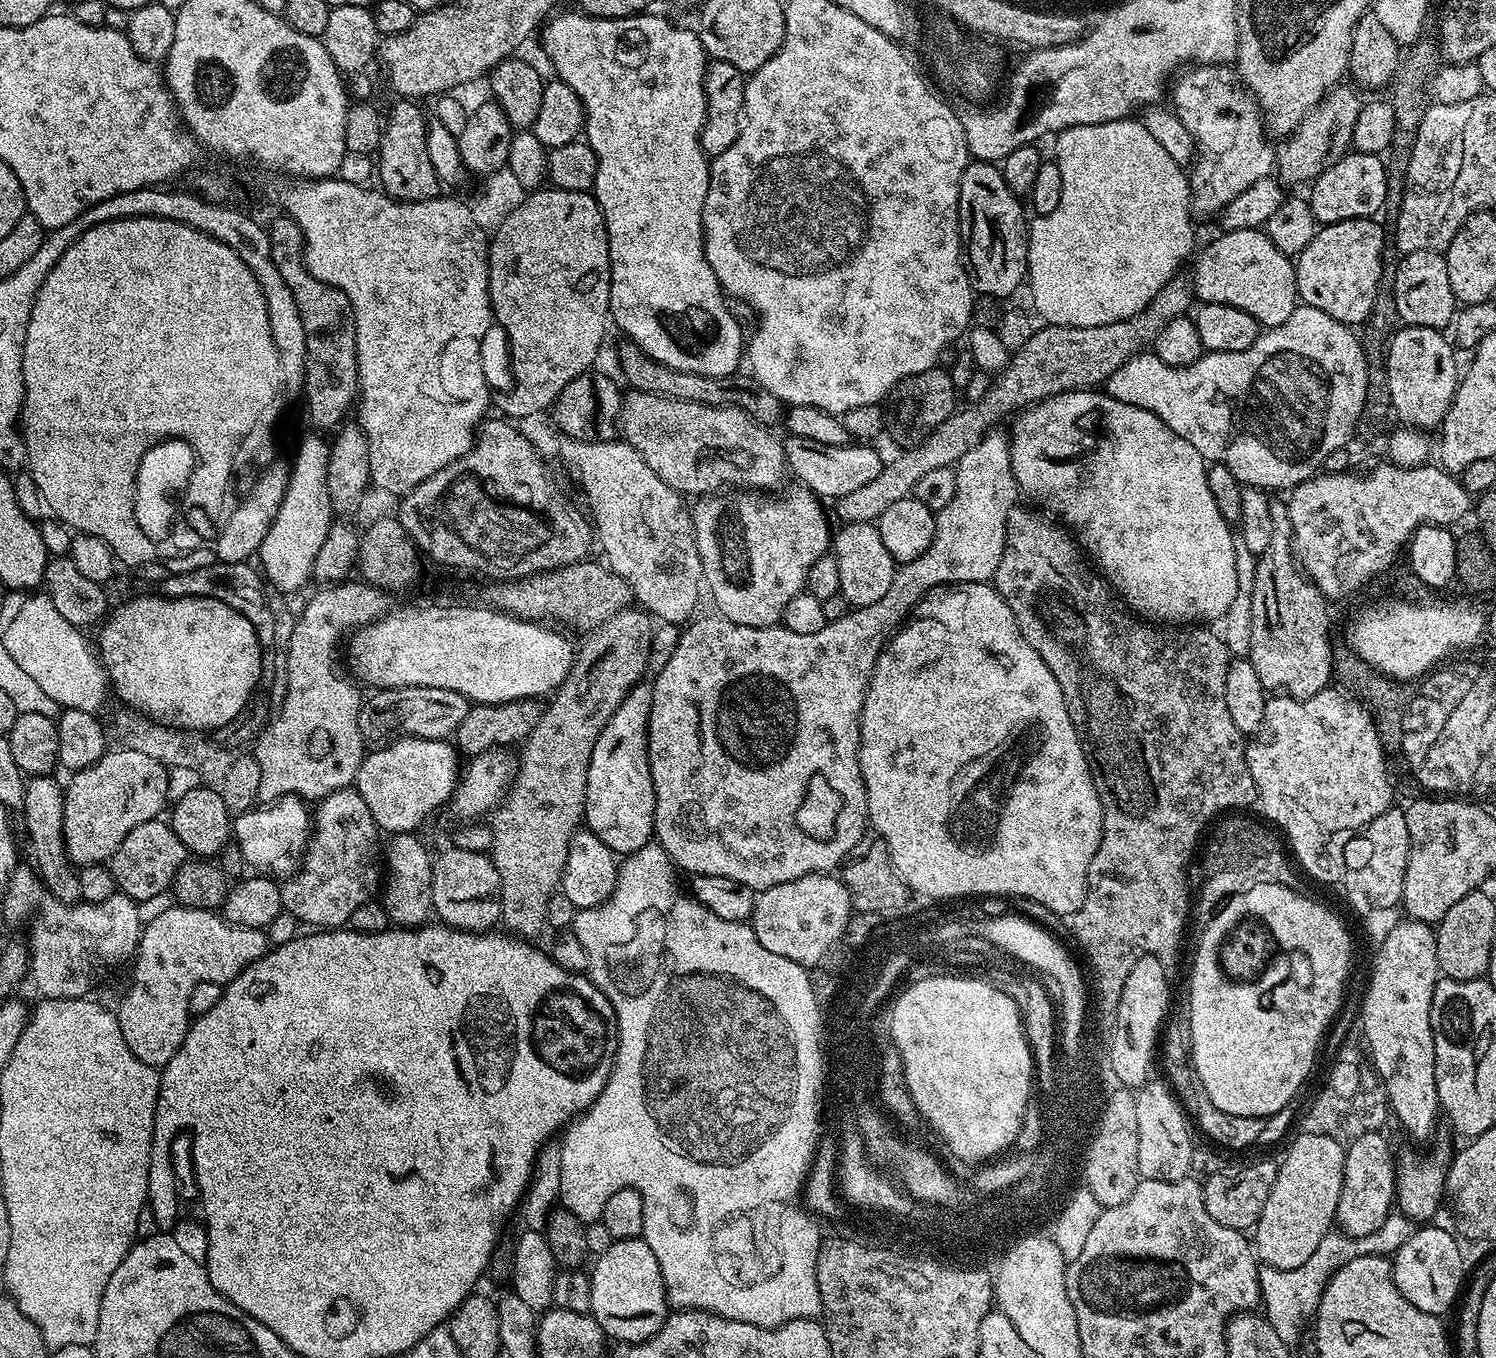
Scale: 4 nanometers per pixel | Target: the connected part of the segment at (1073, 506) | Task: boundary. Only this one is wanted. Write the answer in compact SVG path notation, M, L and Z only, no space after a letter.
M1104 390L1063 392L1057 396L1039 400L1037 404L1023 409L1015 417L1015 420L1016 425L1013 426L1012 432L1010 431L1008 449L1010 450L1010 462L1017 489L1023 495L1025 492L1030 499L1037 500L1041 504L1041 506L1039 505L1041 509L1049 508L1049 510L1044 510L1051 513L1053 517L1061 516L1061 518L1056 518L1059 518L1071 529L1079 547L1087 553L1091 563L1107 577L1115 595L1137 617L1148 622L1163 622L1168 626L1192 626L1197 622L1208 622L1204 620L1217 619L1219 621L1224 617L1238 591L1238 572L1235 570L1236 540L1233 529L1232 532L1228 529L1231 528L1229 521L1224 520L1222 514L1218 514L1218 506L1214 506L1214 494L1210 494L1210 486L1208 485L1206 461L1198 454L1198 450L1194 450L1194 446L1190 446L1190 442L1186 442L1186 438L1174 434L1174 430L1170 430L1170 426L1166 426L1166 422L1162 422L1162 418L1158 418L1150 410L1142 410L1138 406L1118 402L1118 398L1108 395Z

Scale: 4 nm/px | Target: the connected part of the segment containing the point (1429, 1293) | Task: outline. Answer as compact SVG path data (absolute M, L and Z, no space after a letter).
M1432 1226L1417 1227L1413 1235L1391 1257L1392 1277L1397 1290L1410 1303L1418 1306L1418 1310L1443 1317L1444 1311L1452 1303L1453 1307L1461 1295L1462 1285L1466 1280L1466 1268L1464 1272L1464 1256L1460 1253L1461 1241L1444 1228L1428 1227Z

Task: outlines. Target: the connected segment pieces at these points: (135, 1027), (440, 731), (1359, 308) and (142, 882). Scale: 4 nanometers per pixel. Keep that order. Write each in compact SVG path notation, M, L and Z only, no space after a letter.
M173 906L166 914L158 914L154 922L143 925L140 933L140 945L131 961L132 981L124 992L118 1007L118 1019L122 1038L126 1038L126 1046L130 1046L130 1054L152 1068L163 1069L165 1064L178 1054L182 1042L188 1033L190 1013L188 1003L194 986L202 982L214 982L218 985L230 983L235 976L242 974L248 964L253 964L264 953L269 951L270 943L263 928L238 926L230 924L223 915L206 909L192 909Z
M386 688L383 690L376 690L371 693L372 697L365 699L360 706L360 717L358 718L358 726L360 733L364 739L365 745L368 746L383 746L392 743L393 740L398 740L402 736L417 736L418 738L426 738L427 740L442 740L451 737L459 723L462 722L470 707L470 701L462 694L458 694L454 690L438 690L437 688Z
M1372 218L1323 225L1295 261L1297 297L1318 310L1326 310L1338 322L1363 325L1374 306L1382 274L1385 237L1385 229Z
M156 820L142 822L142 826L134 826L126 838L122 838L122 846L116 848L116 853L110 861L110 871L117 889L125 896L137 902L146 898L165 895L173 887L173 880L179 868L190 860L190 853L182 842L167 838L156 832Z

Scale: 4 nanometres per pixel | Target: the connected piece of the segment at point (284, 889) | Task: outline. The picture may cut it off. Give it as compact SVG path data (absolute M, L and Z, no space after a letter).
M349 786L324 797L315 808L314 827L311 829L307 848L303 851L302 866L297 867L280 884L280 893L284 911L292 914L301 925L312 924L308 926L315 926L320 930L335 930L347 925L350 914L354 914L358 906L377 895L382 884L382 864L379 859L376 861L376 855L379 857L382 852L382 836L366 802L362 802L362 794L358 794L355 787Z

